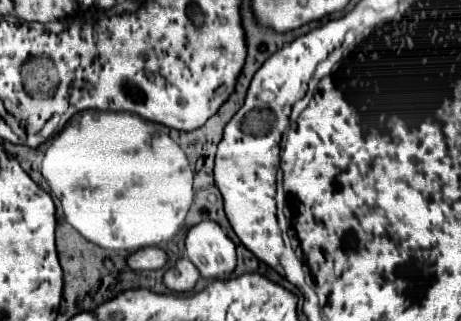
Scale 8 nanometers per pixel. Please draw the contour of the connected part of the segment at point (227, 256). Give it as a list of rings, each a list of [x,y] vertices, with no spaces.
[[[201,221],[185,237],[185,255],[207,279],[223,279],[235,269],[235,245],[215,221]]]

